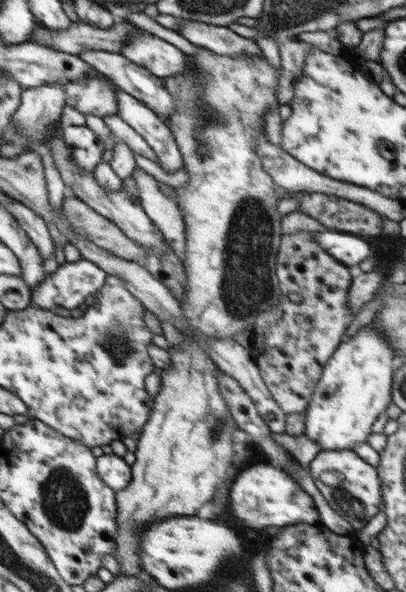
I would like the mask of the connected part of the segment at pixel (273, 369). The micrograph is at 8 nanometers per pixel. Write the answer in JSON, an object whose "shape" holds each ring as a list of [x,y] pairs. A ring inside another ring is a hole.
{"shape":[[[301,230],[294,234],[284,234],[283,244],[280,245],[279,257],[276,261],[278,267],[280,286],[283,287],[284,297],[274,306],[260,314],[253,326],[253,338],[250,339],[250,355],[258,362],[261,370],[261,378],[267,385],[271,396],[279,407],[288,416],[295,413],[303,413],[311,404],[312,394],[316,391],[316,384],[321,378],[332,354],[341,343],[340,338],[344,330],[354,320],[355,315],[348,306],[350,300],[350,288],[352,281],[358,274],[358,269],[346,266],[338,259],[332,257],[326,250],[319,247],[314,239],[314,233]],[[297,292],[302,296],[301,302],[292,302],[286,295]]]}

